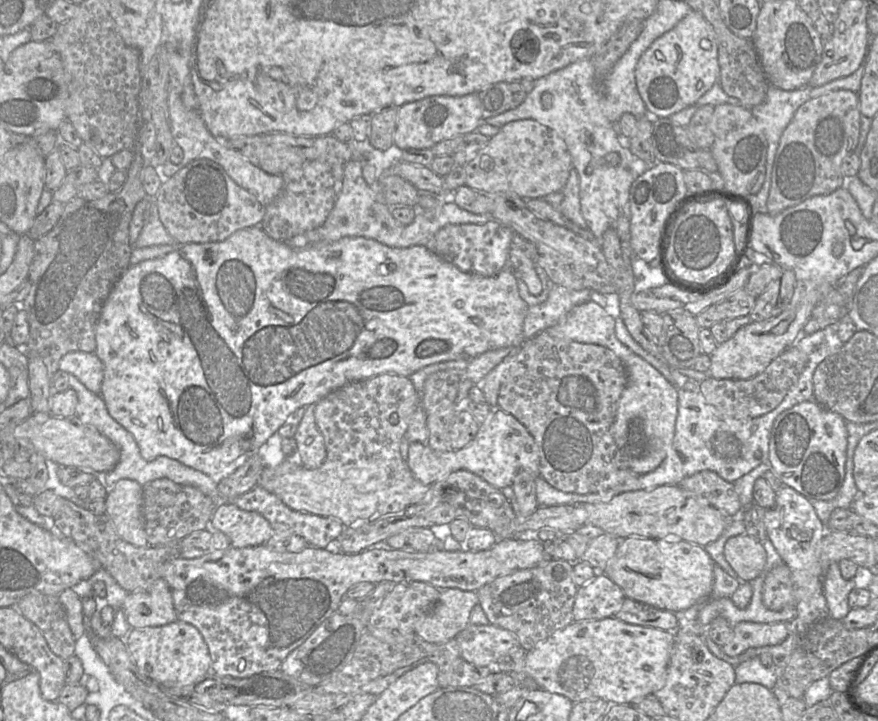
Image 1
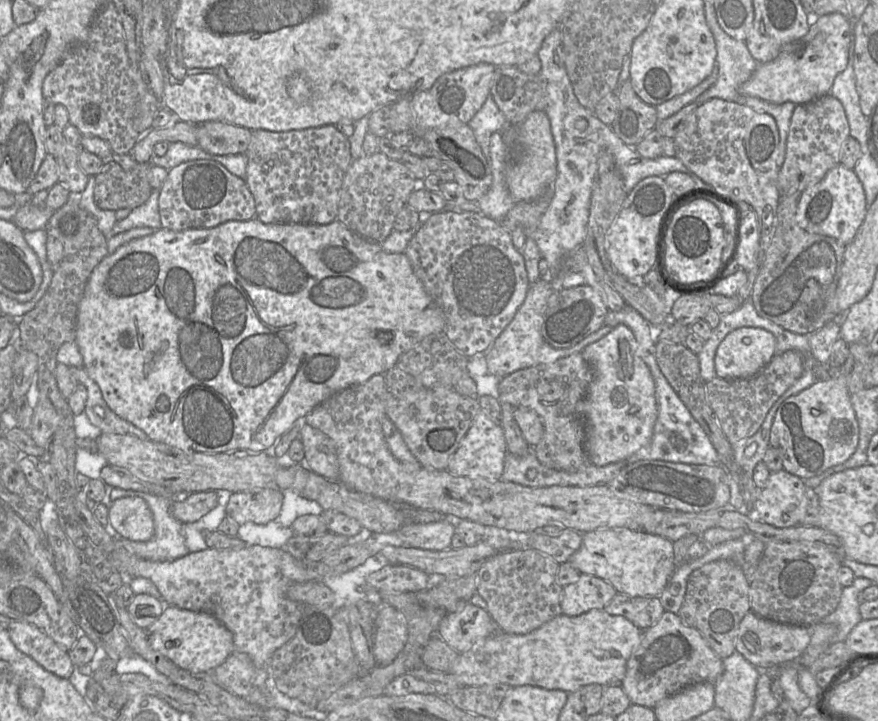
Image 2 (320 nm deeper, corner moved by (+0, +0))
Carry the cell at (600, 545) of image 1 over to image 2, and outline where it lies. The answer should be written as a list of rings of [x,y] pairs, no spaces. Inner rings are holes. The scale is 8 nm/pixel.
[[[565,528],[557,537],[534,531],[524,537],[525,544],[544,554],[550,555],[558,563],[568,562],[569,558],[580,548],[583,533]]]

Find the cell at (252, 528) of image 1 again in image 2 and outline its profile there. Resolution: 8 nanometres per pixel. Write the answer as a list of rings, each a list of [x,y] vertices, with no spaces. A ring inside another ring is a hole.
[[[278,488],[232,492],[226,507],[226,517],[240,525],[246,522],[266,524],[279,516],[283,500],[284,494]]]

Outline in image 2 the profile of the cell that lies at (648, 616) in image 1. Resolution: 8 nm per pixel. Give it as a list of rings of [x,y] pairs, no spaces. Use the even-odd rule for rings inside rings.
[[[617,593],[604,607],[610,615],[624,616],[642,631],[653,626],[664,613],[660,597],[631,597]]]

